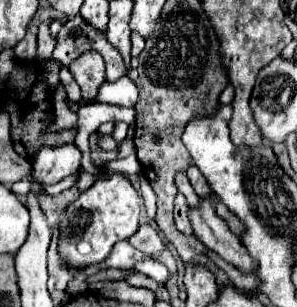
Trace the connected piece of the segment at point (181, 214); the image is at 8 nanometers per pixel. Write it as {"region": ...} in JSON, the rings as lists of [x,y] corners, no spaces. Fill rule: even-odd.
{"region":[[[181,193],[175,199],[175,225],[181,233],[193,235],[193,227],[191,227],[191,221],[189,221],[189,207],[187,207],[187,201]]]}

